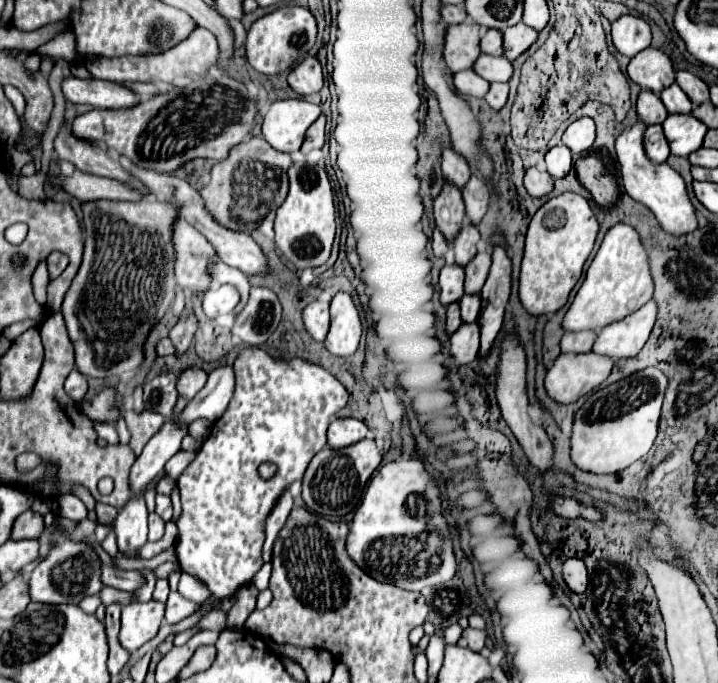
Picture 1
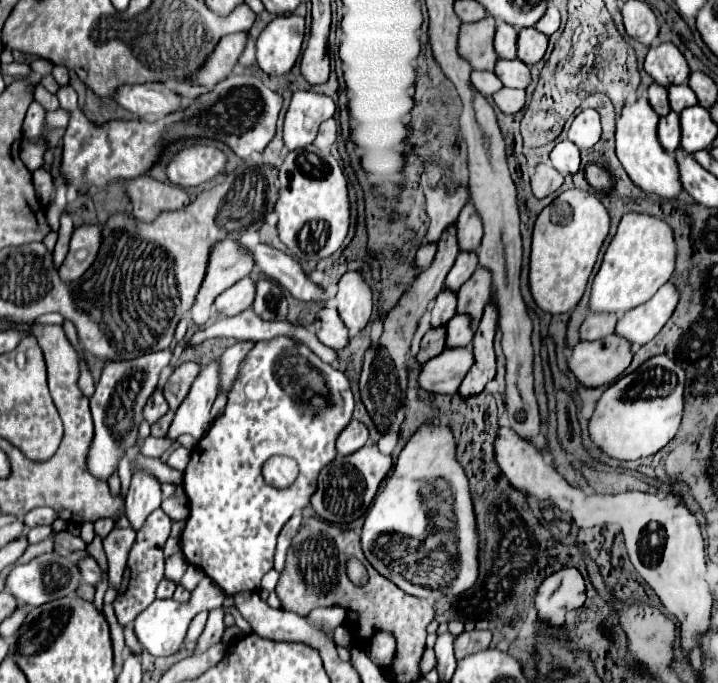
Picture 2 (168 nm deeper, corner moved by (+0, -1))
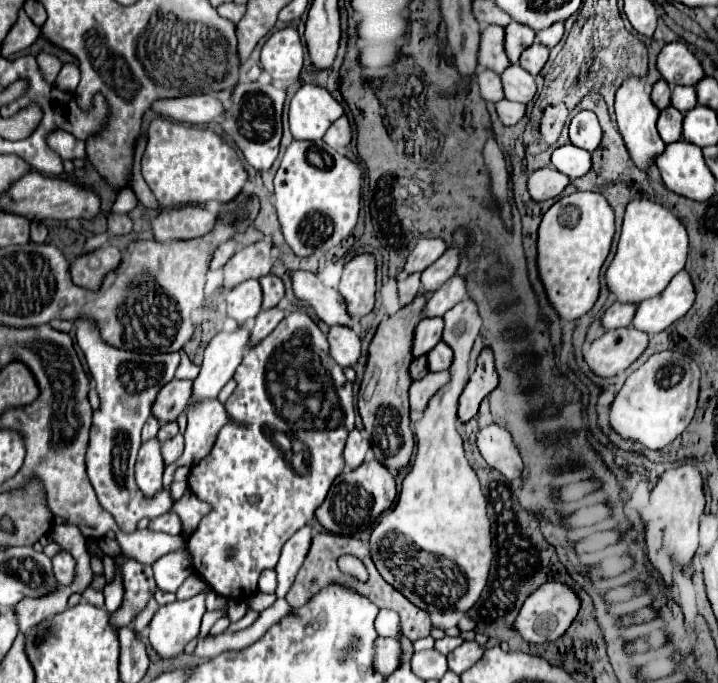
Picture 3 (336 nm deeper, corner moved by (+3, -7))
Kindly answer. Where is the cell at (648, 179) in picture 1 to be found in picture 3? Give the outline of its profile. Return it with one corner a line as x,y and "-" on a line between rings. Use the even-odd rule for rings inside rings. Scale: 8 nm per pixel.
628,78
616,92
614,109
618,130
624,138
624,146
630,154
630,160
638,166
638,170
644,170
644,172
650,166
656,166
656,156
664,152
664,142
660,140
656,130
658,110
650,100
650,90
646,88
646,84
638,78

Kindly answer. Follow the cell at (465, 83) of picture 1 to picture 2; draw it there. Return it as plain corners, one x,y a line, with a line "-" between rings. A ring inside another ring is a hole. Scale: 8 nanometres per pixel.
475,70
471,74
471,82
477,86
477,90
483,94
483,96
491,96
495,94
497,90
503,88
501,80
497,78
495,72
487,72
487,70

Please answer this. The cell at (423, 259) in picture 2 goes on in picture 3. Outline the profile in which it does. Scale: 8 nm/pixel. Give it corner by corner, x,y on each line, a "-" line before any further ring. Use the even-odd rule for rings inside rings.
410,274
402,284
398,284
398,292
400,292
400,304
408,304
414,300
416,292
420,290
420,274

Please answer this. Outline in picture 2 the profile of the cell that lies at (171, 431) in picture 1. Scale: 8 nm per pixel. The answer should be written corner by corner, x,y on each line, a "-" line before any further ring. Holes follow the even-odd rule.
215,358
213,362
209,362
199,376
195,378
187,398
183,400
183,404
179,406
175,420
171,424
169,430
169,438
177,440
179,434
191,434
197,440
201,440
205,436
205,432
209,430
213,418
211,418
211,406
219,394
219,358

